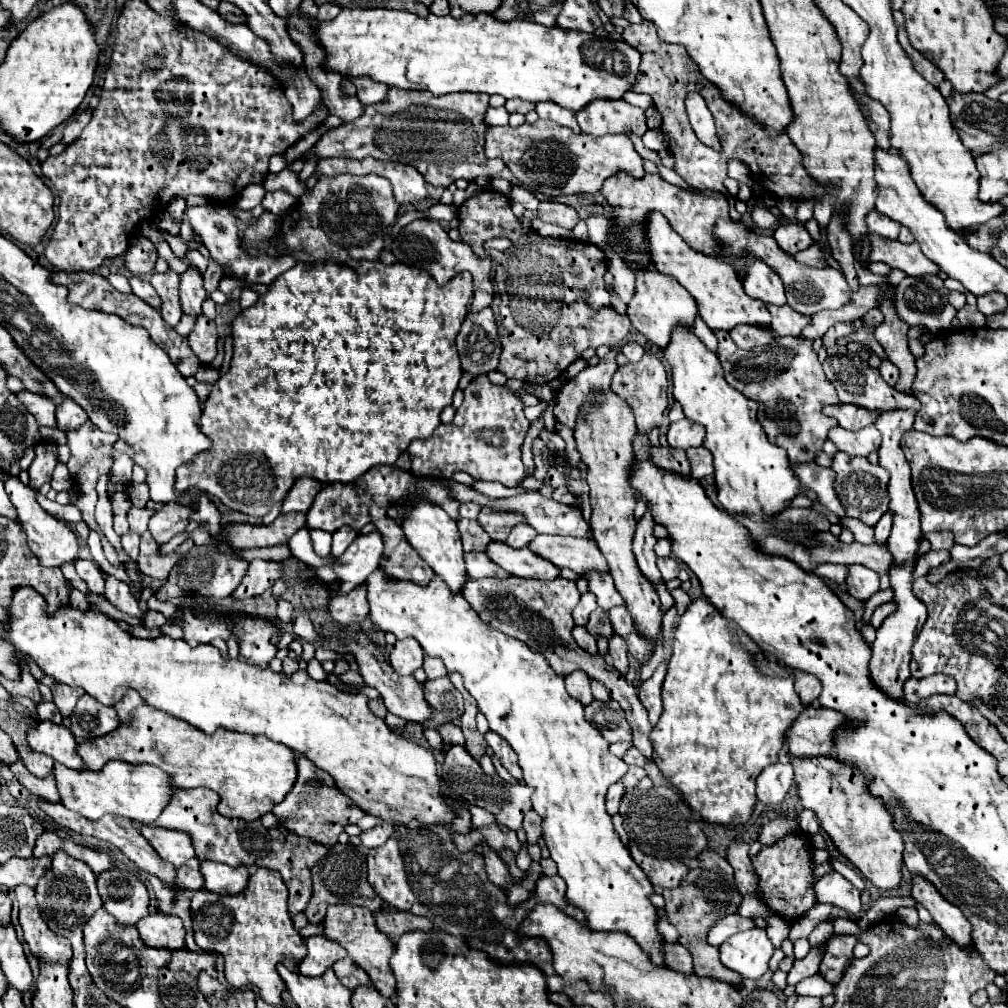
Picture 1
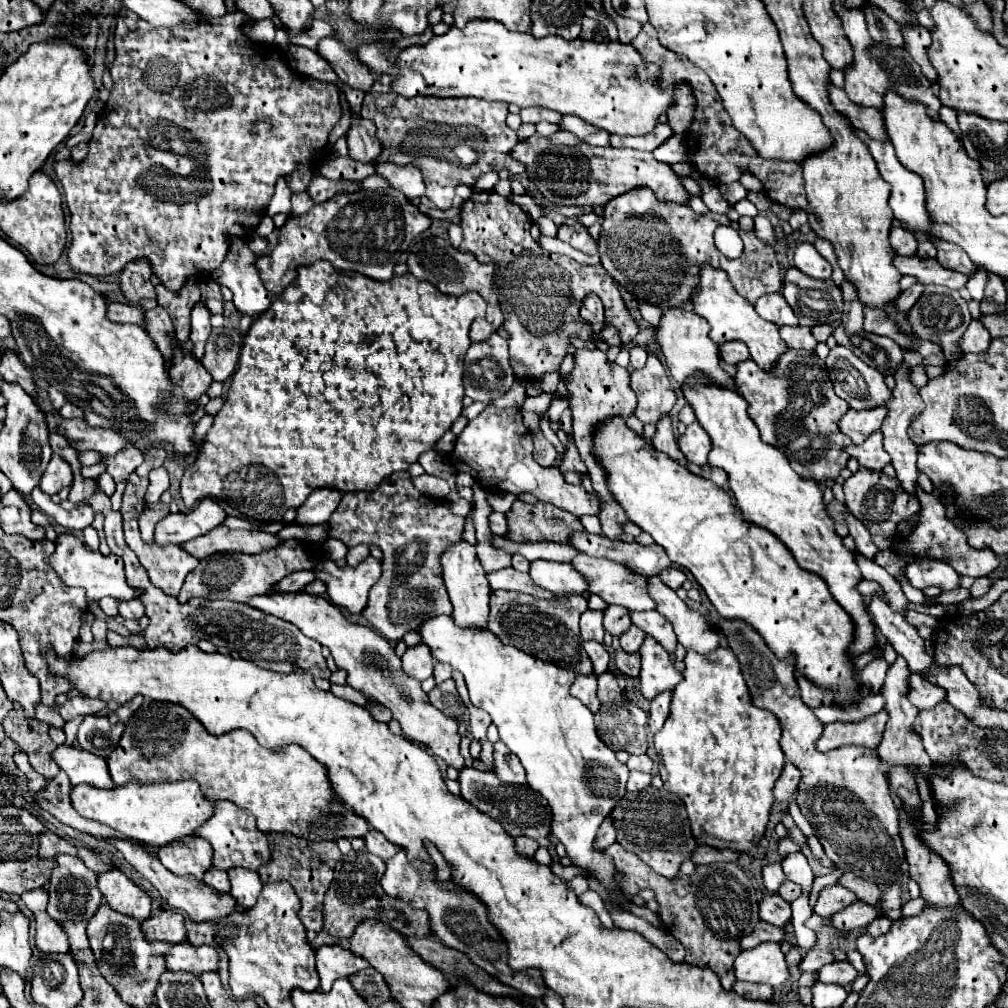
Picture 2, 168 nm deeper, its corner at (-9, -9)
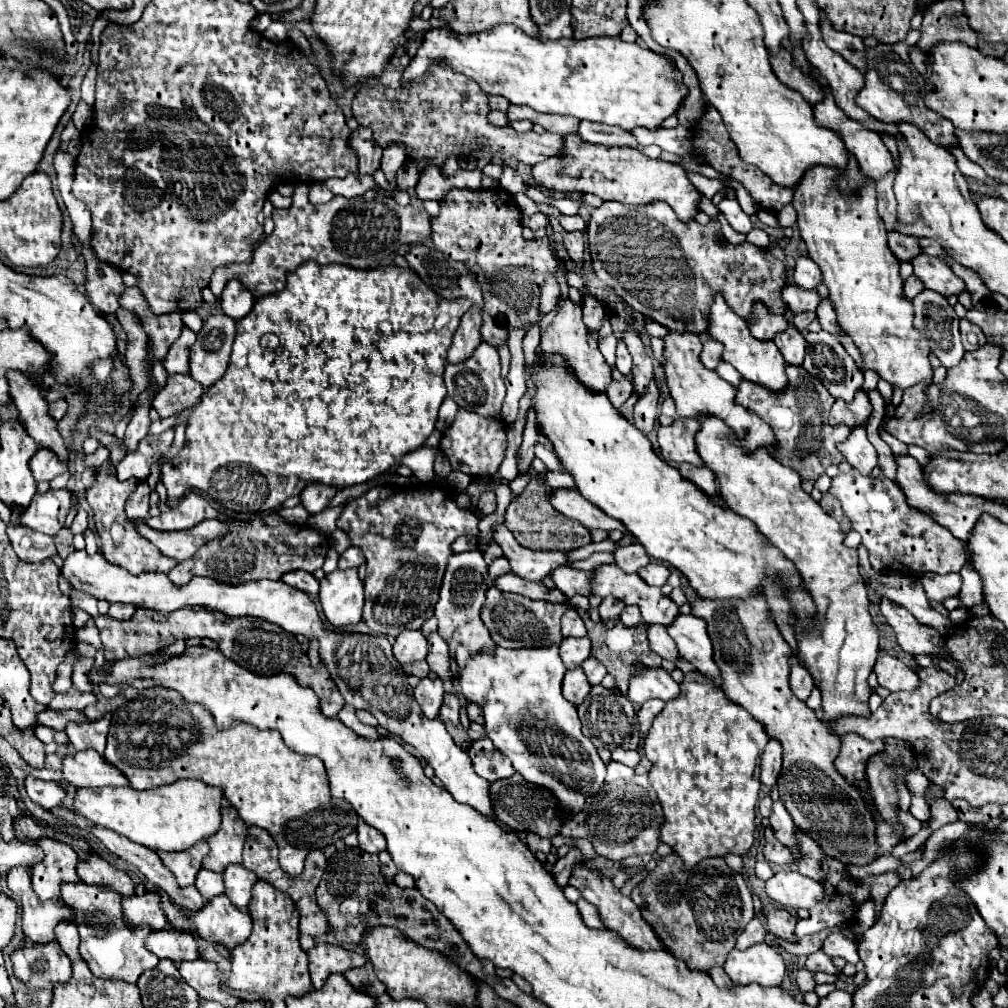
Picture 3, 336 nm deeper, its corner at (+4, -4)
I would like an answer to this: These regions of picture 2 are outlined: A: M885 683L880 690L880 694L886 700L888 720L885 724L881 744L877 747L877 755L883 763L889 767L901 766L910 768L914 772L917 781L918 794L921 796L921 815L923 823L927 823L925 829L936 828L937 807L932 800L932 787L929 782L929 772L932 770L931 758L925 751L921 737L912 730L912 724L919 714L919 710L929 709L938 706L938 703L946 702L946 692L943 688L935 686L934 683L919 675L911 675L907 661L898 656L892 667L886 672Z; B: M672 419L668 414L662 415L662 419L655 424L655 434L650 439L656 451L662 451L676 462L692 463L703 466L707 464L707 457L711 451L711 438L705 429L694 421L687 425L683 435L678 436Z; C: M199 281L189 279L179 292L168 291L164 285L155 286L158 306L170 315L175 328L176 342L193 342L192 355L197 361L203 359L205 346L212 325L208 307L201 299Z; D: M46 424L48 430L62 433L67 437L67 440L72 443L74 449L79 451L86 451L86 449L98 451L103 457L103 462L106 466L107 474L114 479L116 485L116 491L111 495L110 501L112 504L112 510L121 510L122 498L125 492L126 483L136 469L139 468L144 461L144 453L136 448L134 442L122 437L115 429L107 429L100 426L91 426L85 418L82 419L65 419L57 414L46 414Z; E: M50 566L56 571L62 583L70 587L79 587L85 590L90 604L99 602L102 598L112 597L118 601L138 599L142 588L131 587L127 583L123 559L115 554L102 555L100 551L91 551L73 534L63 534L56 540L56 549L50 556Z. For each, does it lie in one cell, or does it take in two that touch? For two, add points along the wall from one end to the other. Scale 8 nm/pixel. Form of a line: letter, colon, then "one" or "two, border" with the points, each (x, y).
A: two, border (910, 674), (907, 679), (908, 690), (906, 694), (908, 700), (919, 709)
B: two, border (677, 435), (677, 446), (687, 462)
C: two, border (201, 300), (190, 311), (189, 339)
D: two, border (134, 445), (128, 445), (122, 450), (103, 458)
E: one

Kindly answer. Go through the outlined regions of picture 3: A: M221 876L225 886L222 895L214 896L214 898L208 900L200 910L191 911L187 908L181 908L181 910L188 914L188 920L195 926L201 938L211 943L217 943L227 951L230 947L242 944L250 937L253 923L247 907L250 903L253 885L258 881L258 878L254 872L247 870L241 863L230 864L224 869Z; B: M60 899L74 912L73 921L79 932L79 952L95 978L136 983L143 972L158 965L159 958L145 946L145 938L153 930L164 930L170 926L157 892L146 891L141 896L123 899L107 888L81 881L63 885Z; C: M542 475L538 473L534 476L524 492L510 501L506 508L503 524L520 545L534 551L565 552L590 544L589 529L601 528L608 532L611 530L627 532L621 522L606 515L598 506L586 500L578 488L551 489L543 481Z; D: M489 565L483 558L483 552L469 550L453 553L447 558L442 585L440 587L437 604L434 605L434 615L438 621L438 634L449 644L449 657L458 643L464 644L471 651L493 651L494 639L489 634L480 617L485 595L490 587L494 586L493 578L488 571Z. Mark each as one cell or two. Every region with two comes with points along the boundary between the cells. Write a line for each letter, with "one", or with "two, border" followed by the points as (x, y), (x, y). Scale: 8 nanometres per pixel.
A: two, border (223, 892), (232, 904), (246, 911)
B: two, border (122, 898), (121, 908), (124, 920), (132, 926), (146, 924), (152, 930)
C: two, border (551, 489), (548, 501), (565, 517), (579, 521), (588, 529)
D: one

